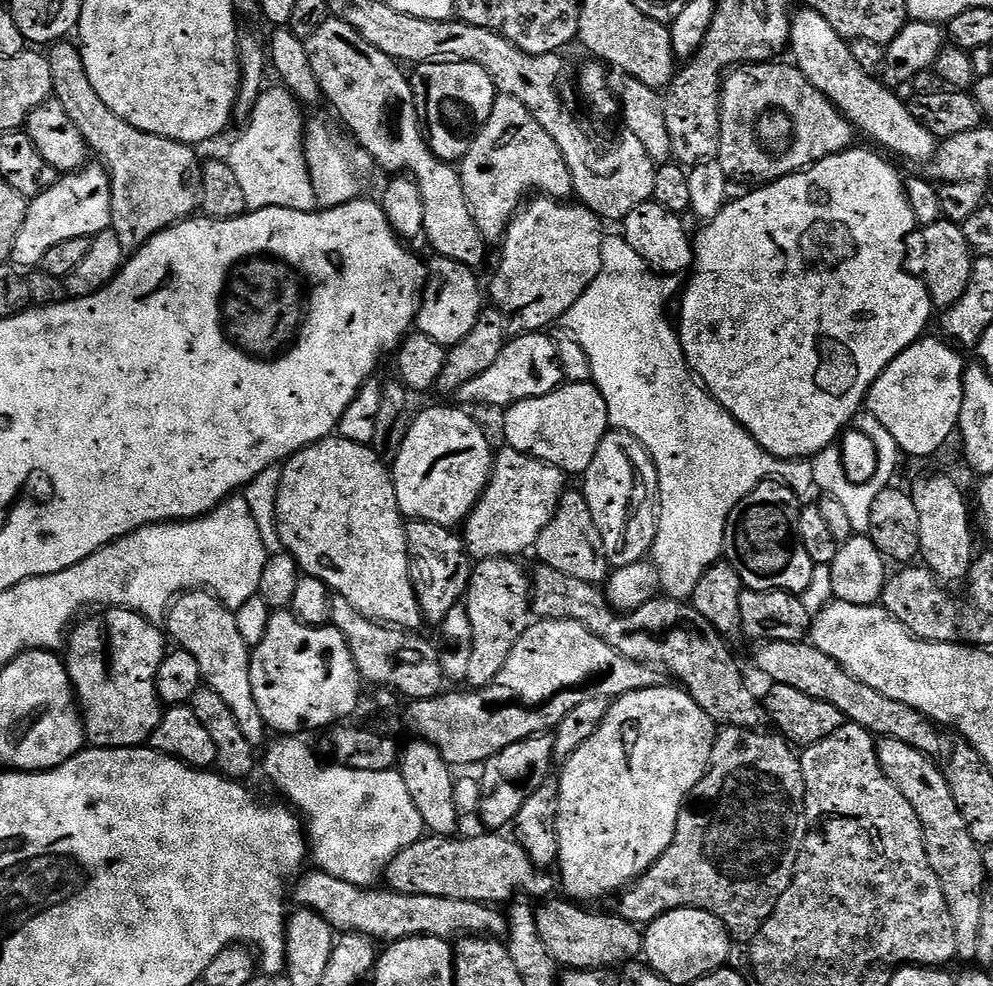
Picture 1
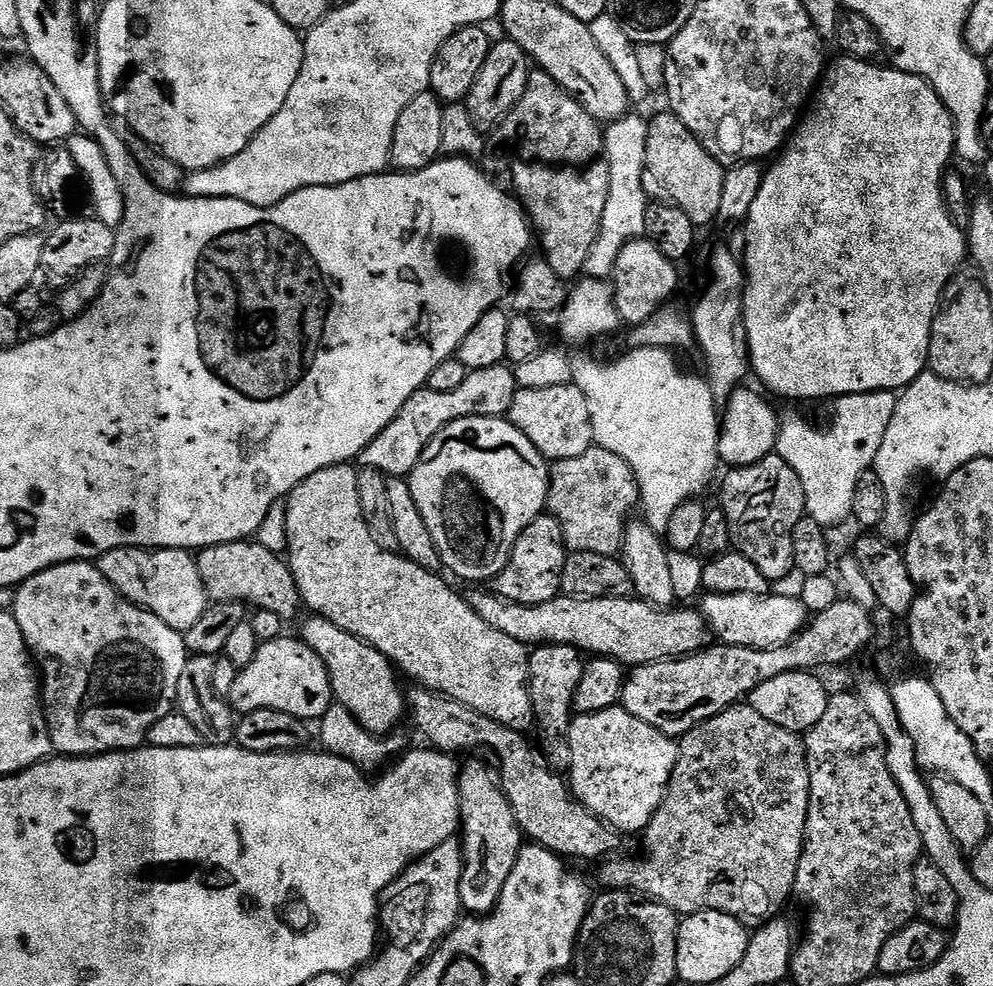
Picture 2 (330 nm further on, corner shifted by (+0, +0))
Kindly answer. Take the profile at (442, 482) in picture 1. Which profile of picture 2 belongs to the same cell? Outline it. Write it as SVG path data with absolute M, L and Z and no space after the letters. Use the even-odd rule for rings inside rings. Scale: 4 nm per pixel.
M471 416L450 422L450 426L443 428L428 443L422 458L418 458L414 470L406 479L414 502L418 502L418 514L422 514L422 522L426 522L426 530L430 530L430 538L434 538L434 546L438 546L441 565L445 569L449 568L454 575L461 576L464 580L488 580L488 582L492 582L495 581L498 573L507 566L508 559L512 556L512 551L522 534L522 530L526 530L526 526L530 526L530 522L534 522L534 518L538 518L545 511L548 502L550 464L549 461L545 460L542 453L536 449L534 442L530 442L530 438L526 438L526 434L522 434L522 430L515 428L506 418Z

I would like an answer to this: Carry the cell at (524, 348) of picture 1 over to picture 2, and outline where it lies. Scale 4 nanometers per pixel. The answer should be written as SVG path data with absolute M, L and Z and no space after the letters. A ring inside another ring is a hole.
M507 363L498 366L486 366L486 370L474 370L468 373L466 382L443 394L438 390L430 390L427 386L420 388L410 398L406 398L406 406L398 410L398 414L362 450L358 458L360 468L373 468L389 478L407 478L414 470L418 458L426 450L426 446L450 422L470 418L471 416L499 416L507 417L510 402L514 402L514 394L518 391L515 371Z

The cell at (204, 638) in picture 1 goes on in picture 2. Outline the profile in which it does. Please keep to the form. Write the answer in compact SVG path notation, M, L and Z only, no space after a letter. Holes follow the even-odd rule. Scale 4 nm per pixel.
M115 548L100 556L98 567L114 590L181 634L202 618L210 603L196 557L187 548Z

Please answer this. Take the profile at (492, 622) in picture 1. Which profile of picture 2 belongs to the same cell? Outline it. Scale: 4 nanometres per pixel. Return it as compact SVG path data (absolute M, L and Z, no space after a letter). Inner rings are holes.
M541 514L530 522L530 526L526 526L526 530L522 530L507 566L495 578L495 595L503 600L513 600L515 604L550 602L561 595L560 579L565 555L562 526L551 514Z

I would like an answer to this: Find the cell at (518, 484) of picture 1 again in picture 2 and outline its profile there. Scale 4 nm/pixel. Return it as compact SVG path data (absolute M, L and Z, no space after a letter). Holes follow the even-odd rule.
M593 447L578 458L555 461L550 468L547 511L562 526L564 547L569 553L589 552L603 556L621 555L624 531L640 503L634 470L618 454Z

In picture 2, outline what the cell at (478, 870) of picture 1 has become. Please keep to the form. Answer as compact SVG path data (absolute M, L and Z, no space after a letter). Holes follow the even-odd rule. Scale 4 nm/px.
M737 702L726 711L719 712L714 718L694 726L694 730L679 737L678 743L680 746L678 762L672 771L662 806L656 811L654 818L642 833L644 856L638 857L637 860L605 859L599 865L599 868L601 867L600 880L604 883L605 889L627 890L649 900L656 900L681 917L693 916L696 912L721 912L730 914L730 918L742 922L745 928L755 930L760 925L768 923L769 920L779 917L780 907L788 899L790 901L793 899L796 890L796 875L798 862L802 858L804 849L804 827L808 817L808 795L810 794L808 753L804 751L804 741L797 733L782 730L782 726L774 726L774 722L762 718L762 714L758 714L758 710L754 710L746 702Z

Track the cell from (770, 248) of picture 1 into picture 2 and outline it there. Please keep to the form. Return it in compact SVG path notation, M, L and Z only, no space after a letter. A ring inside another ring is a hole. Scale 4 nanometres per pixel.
M841 55L840 60L836 60L827 65L822 77L822 83L818 88L820 101L816 104L816 109L799 121L786 151L775 161L776 165L765 171L762 190L758 190L758 198L754 198L754 206L750 206L750 214L744 228L744 256L742 252L742 263L744 266L744 325L748 335L748 355L750 357L750 368L756 376L773 392L776 396L785 396L788 400L824 400L827 396L839 398L850 394L862 394L863 392L890 392L893 390L903 390L909 384L913 384L921 374L928 368L928 351L930 350L930 334L932 333L932 323L936 317L936 312L940 308L940 299L944 293L945 286L952 281L953 276L961 271L960 268L966 264L968 256L968 242L965 229L959 228L952 220L952 216L944 207L944 174L949 171L951 160L954 160L956 150L956 124L952 121L952 116L946 110L942 98L938 98L935 90L928 85L928 81L920 76L915 76L909 72L899 72L897 68L885 66L879 68L879 63L867 60L855 60L852 56Z

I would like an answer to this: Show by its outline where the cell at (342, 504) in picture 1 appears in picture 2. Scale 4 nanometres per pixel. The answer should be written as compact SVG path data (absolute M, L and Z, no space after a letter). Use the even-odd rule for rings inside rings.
M351 463L335 464L329 468L318 470L318 474L310 474L310 478L306 478L301 482L286 498L286 534L288 535L286 559L289 568L292 569L292 573L294 574L294 582L300 591L303 607L309 613L334 622L334 626L338 626L342 630L354 634L362 642L366 642L370 646L377 648L393 666L399 669L403 675L405 672L412 679L412 682L415 682L419 687L428 688L432 692L448 696L451 700L456 700L462 706L466 706L486 718L498 722L504 728L510 729L511 732L527 733L529 731L527 728L529 727L531 729L534 724L532 719L532 703L530 702L530 694L528 693L529 649L525 645L519 644L514 638L510 638L510 634L502 634L502 630L494 630L494 626L482 622L482 618L478 618L478 614L472 608L471 603L465 597L463 600L443 580L443 575L435 572L427 572L422 566L410 562L403 554L397 554L395 551L389 550L385 545L376 541L376 536L370 530L370 526L362 514L362 502L358 499L357 469L352 467L353 465Z

